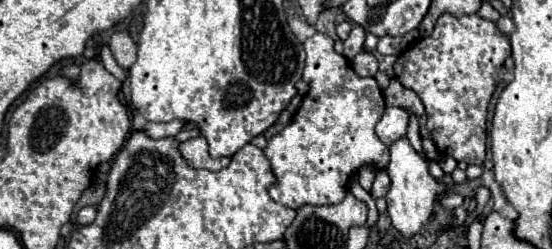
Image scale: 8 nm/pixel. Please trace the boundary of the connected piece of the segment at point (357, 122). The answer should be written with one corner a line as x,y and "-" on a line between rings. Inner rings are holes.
315,32
303,46
307,52
303,80
309,82
309,92
293,120
263,148
275,174
269,196
293,210
305,204
339,204
351,174
363,166
383,170
389,160
389,148
375,134
375,124
385,112
383,92
375,78
357,76
349,60
333,50
327,34

